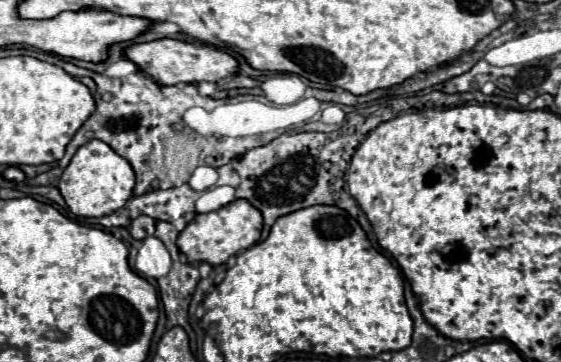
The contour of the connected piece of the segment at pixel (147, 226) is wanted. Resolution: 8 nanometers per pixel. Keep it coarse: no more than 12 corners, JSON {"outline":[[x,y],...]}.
{"outline":[[140,215],[130,225],[134,239],[154,235],[156,221],[148,215]]}

